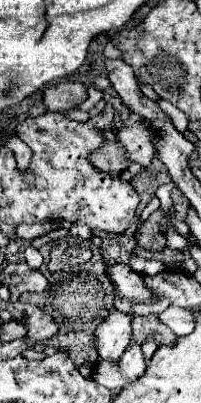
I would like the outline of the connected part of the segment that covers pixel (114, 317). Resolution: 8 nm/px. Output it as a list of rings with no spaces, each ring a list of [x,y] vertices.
[[[112,311],[96,329],[96,347],[102,359],[118,359],[128,343],[132,341],[130,337],[130,325],[132,315],[122,313],[122,311]]]

